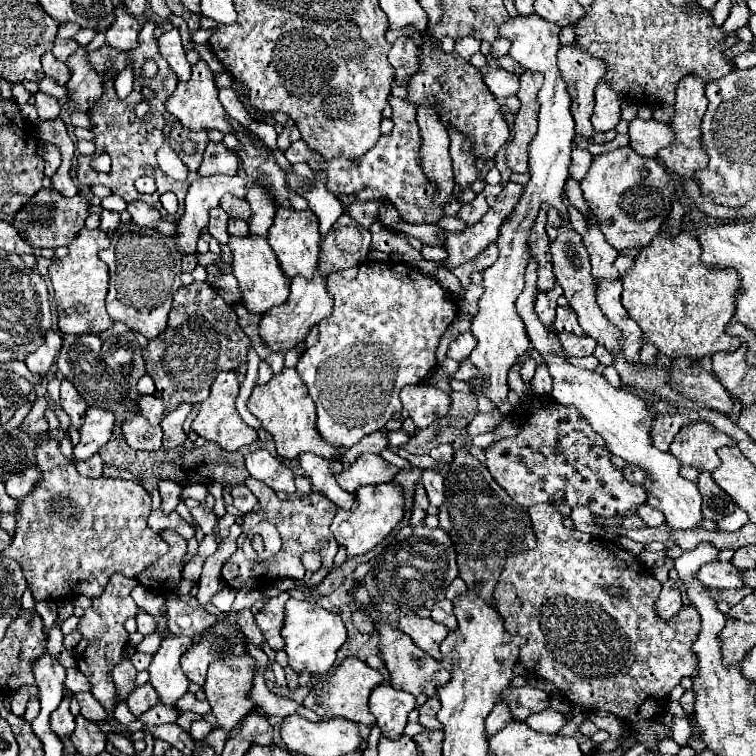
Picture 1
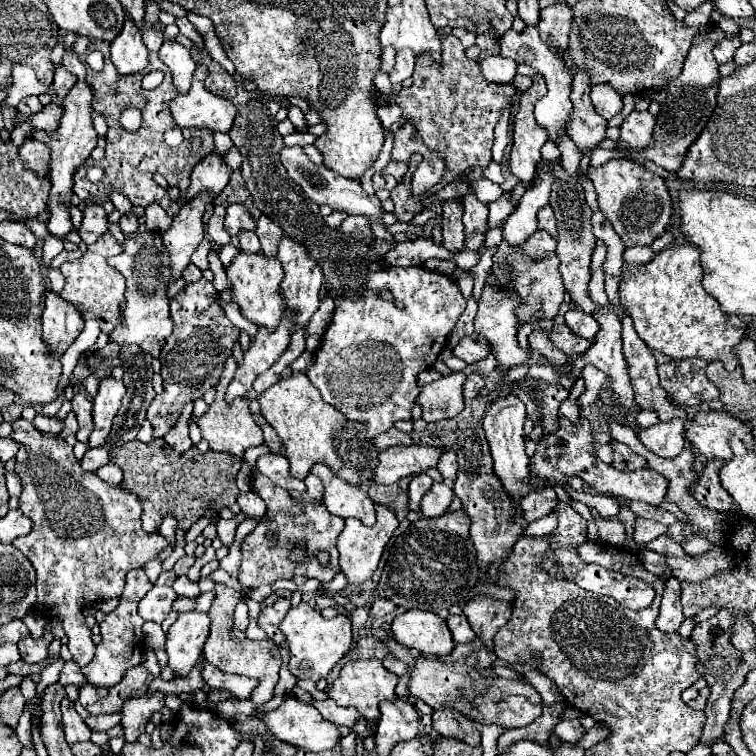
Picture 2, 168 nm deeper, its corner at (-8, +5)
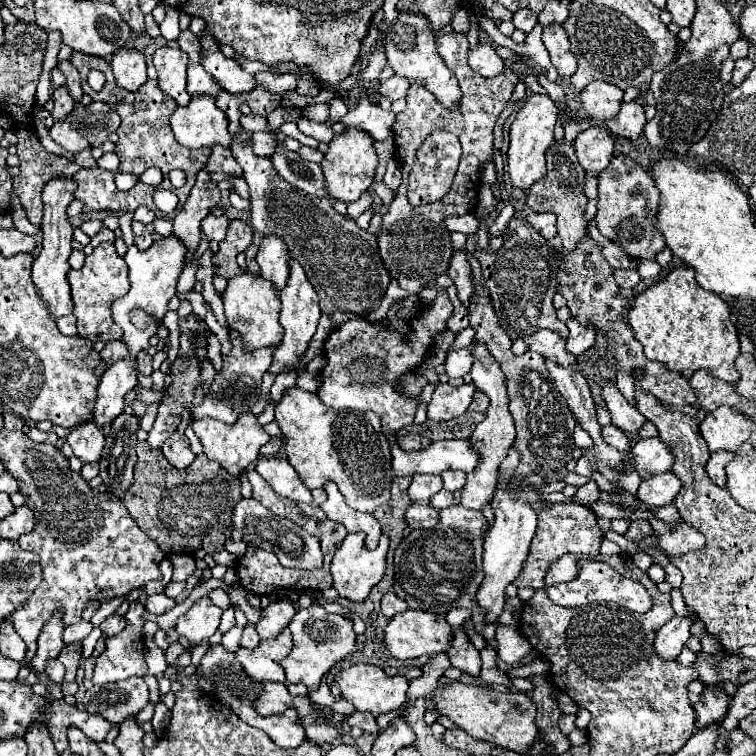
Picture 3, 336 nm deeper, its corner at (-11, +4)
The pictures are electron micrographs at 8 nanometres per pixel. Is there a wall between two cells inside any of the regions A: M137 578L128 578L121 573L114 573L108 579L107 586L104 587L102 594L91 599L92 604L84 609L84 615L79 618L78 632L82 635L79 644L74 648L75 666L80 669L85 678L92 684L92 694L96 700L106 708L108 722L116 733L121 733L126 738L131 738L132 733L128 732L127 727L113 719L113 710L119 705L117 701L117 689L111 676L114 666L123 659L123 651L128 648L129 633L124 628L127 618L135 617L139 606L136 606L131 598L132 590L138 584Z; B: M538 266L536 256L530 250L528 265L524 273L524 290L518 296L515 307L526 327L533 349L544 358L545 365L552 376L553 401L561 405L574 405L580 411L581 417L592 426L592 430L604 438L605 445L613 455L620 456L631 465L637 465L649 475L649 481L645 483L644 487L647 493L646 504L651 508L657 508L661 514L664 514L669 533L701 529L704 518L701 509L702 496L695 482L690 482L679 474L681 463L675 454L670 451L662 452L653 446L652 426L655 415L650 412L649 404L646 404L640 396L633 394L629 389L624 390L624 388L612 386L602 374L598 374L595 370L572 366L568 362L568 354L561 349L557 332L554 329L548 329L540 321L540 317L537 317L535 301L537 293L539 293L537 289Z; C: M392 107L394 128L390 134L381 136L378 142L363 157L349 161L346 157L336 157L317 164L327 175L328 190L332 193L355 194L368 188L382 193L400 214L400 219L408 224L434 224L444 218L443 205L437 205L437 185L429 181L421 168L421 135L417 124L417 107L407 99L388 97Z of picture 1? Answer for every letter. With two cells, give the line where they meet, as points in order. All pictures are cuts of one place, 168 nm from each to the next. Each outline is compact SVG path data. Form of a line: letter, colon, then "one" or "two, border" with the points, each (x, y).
A: one
B: one
C: one

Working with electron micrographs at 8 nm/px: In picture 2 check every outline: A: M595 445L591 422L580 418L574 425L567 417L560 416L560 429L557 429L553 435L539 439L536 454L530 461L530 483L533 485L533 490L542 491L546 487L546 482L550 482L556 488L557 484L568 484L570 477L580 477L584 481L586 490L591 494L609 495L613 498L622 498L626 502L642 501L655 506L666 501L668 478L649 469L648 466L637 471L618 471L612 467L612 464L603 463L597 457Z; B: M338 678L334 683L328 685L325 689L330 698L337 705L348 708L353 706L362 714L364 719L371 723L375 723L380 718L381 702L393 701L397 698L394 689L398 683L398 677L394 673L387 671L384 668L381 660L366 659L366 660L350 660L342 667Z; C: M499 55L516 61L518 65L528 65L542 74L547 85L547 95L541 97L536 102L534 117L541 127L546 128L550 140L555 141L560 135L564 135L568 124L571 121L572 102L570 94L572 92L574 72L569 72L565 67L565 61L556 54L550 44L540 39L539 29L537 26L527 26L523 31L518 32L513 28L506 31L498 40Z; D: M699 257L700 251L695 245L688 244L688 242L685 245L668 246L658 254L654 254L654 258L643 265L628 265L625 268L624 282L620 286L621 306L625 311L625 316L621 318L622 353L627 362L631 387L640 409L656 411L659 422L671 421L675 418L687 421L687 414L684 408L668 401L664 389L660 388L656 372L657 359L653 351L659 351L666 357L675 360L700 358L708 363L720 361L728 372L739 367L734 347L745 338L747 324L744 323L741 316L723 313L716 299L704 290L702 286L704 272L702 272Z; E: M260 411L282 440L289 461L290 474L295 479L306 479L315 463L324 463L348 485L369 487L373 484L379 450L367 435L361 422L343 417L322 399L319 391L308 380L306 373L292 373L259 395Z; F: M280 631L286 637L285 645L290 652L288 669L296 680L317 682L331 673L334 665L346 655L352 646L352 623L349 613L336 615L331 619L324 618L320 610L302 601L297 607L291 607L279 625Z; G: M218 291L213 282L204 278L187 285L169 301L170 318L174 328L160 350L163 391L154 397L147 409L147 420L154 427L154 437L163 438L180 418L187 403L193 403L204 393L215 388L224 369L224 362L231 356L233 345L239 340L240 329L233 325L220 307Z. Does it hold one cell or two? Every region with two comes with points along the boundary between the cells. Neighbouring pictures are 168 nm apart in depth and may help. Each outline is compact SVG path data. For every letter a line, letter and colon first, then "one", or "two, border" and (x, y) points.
A: one
B: one
C: one
D: two, border (625, 316), (632, 322), (637, 336), (652, 351)
E: one
F: one
G: one

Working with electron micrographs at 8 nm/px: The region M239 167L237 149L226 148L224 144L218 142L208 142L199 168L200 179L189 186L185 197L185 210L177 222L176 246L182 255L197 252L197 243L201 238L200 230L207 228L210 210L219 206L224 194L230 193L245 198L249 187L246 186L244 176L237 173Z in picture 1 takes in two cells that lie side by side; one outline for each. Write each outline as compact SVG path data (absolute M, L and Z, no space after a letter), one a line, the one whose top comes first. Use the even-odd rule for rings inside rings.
M209 141L203 152L199 168L200 177L213 175L234 176L240 167L237 149L226 148L224 144Z
M240 174L234 176L213 175L200 177L195 180L188 188L185 197L185 210L182 217L177 222L176 246L182 255L197 252L197 243L201 238L200 230L207 228L209 224L209 213L212 208L219 206L224 194L233 194L239 198L245 198L248 190L246 179Z

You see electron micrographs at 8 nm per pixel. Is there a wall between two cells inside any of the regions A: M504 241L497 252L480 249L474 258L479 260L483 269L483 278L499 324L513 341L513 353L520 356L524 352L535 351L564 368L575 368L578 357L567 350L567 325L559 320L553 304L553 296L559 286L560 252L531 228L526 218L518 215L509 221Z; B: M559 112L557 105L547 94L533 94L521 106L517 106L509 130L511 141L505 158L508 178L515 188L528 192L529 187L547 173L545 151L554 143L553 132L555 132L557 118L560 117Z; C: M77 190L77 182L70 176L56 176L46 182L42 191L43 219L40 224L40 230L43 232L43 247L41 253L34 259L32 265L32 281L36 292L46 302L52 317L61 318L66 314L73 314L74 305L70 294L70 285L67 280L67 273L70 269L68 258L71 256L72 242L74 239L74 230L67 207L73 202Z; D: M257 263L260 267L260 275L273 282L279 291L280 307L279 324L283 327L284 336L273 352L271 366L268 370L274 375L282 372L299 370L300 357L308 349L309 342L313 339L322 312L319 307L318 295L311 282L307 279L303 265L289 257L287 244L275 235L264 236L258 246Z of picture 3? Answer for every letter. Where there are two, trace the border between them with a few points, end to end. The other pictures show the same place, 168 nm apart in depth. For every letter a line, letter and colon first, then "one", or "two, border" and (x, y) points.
A: two, border (565, 339), (553, 329), (539, 328), (513, 341)
B: one
C: one
D: two, border (290, 258), (287, 261), (286, 281), (281, 290)

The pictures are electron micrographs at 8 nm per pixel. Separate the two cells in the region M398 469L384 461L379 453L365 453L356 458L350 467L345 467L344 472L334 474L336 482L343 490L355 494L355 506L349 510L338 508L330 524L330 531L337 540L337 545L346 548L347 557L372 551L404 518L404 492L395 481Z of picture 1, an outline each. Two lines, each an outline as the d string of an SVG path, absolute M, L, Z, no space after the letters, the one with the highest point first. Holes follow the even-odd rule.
M379 453L361 454L344 472L335 473L334 478L339 486L349 494L365 485L390 482L395 479L398 467L389 464L380 457Z
M395 479L390 482L365 485L356 490L355 506L349 510L337 509L336 515L330 524L330 531L337 540L337 545L343 545L347 557L354 557L369 553L381 543L402 518L404 518L405 498L403 489Z

